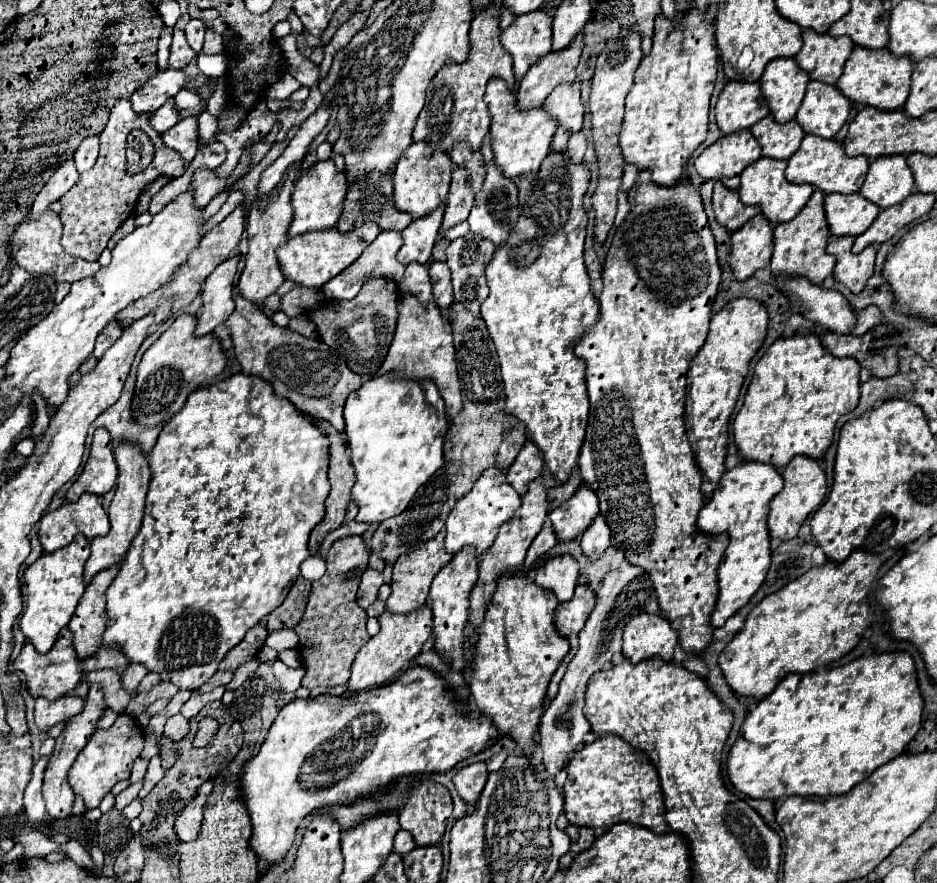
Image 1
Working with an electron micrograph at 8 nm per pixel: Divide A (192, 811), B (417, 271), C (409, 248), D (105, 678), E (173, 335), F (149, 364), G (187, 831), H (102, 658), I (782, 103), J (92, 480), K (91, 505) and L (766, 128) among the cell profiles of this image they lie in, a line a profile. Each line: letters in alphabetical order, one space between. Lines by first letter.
A G
B
C
D
E F
H
I
J
K
L

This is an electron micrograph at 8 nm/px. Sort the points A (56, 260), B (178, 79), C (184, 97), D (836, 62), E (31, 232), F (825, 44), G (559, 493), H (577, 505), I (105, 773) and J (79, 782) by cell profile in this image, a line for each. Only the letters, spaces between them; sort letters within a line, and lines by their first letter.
A E
B
C
D F
G
H
I J

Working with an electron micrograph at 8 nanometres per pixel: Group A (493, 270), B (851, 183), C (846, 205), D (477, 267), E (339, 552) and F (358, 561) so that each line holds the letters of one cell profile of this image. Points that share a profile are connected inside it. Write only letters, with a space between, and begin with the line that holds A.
A
B
C
D
E F

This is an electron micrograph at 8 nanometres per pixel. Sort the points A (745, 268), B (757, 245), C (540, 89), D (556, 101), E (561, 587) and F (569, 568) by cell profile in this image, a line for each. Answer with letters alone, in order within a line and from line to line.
A B
C
D
E F

